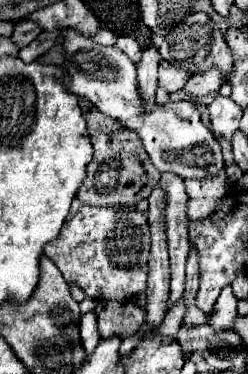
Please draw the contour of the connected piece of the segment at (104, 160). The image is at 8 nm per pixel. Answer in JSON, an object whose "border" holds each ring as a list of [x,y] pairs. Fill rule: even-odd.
{"border":[[[80,99],[82,115],[88,123],[88,135],[94,145],[94,157],[86,167],[86,179],[80,185],[80,191],[76,197],[80,203],[86,205],[98,205],[98,207],[108,207],[108,205],[120,205],[120,207],[134,207],[138,201],[146,199],[152,191],[152,187],[160,181],[160,171],[152,165],[148,159],[138,135],[114,119],[106,117],[100,113],[88,99]]]}

